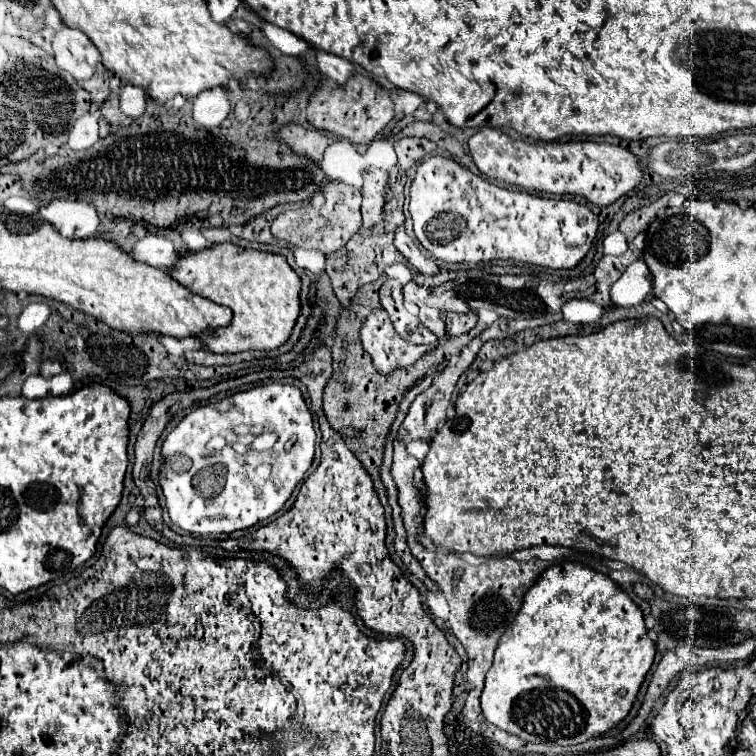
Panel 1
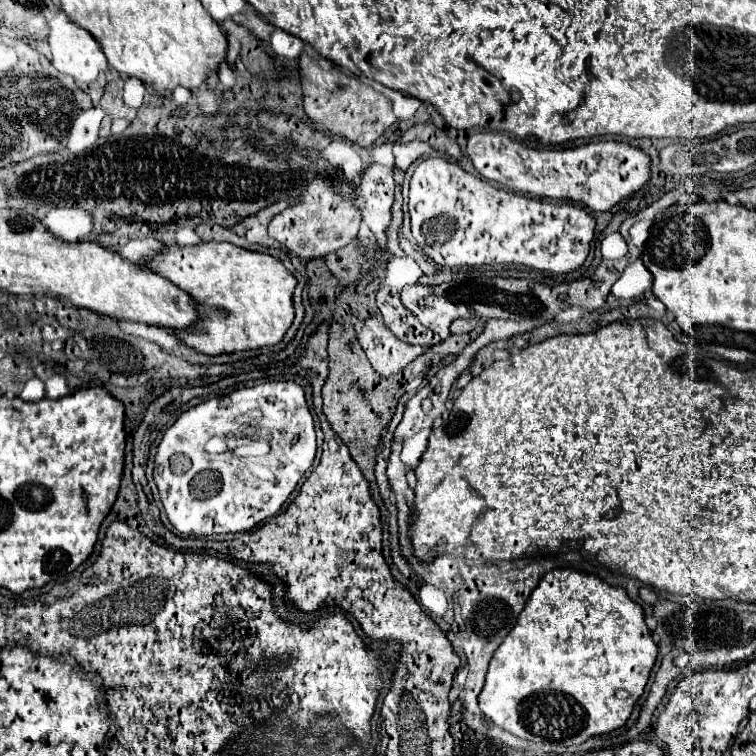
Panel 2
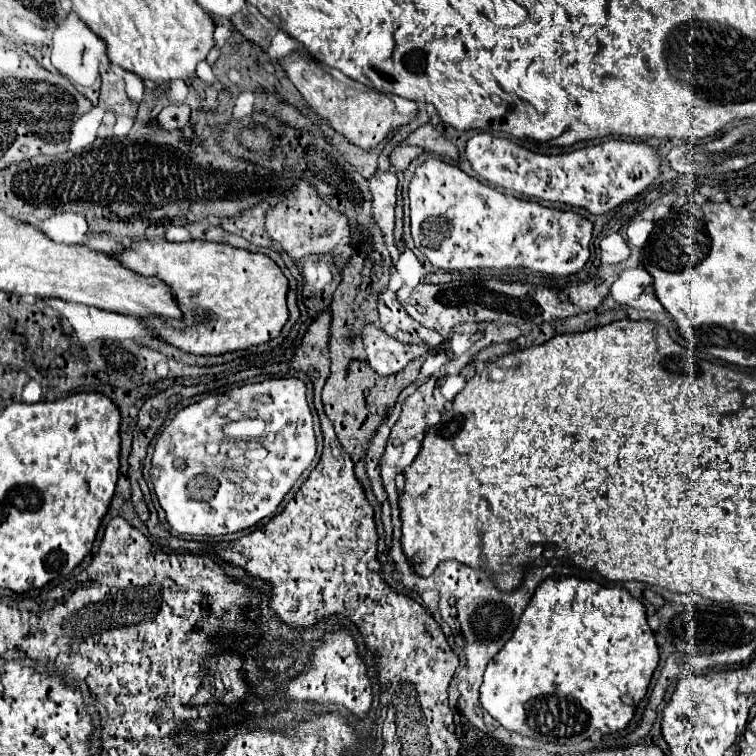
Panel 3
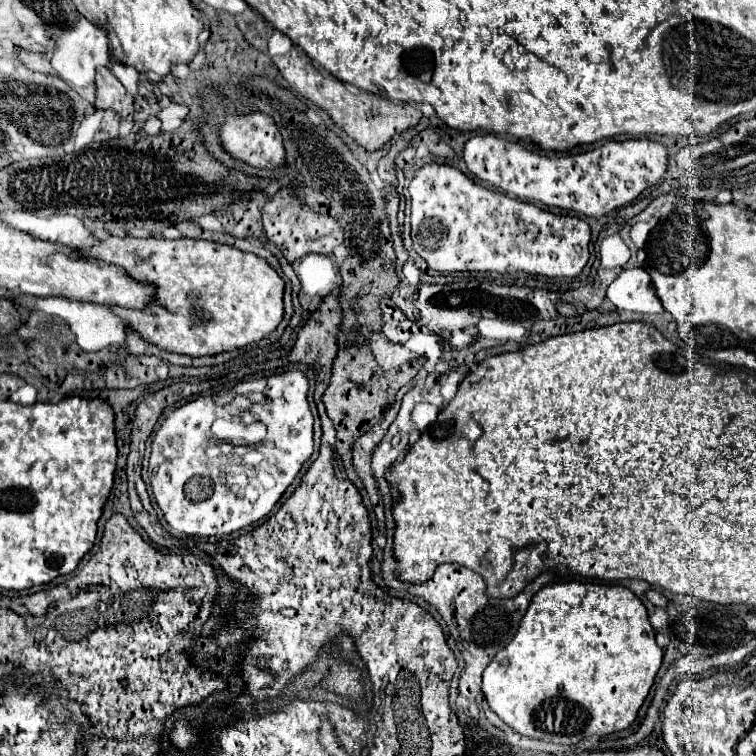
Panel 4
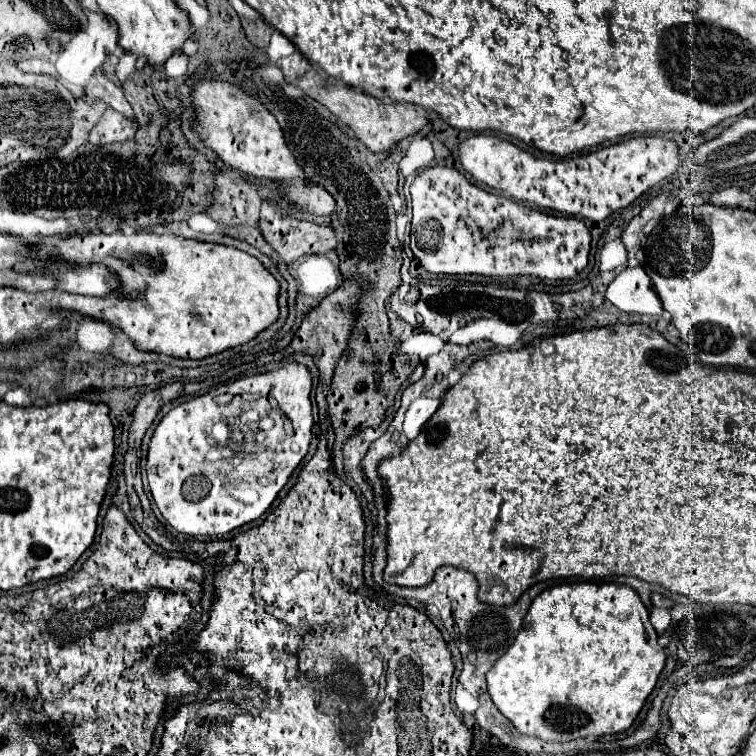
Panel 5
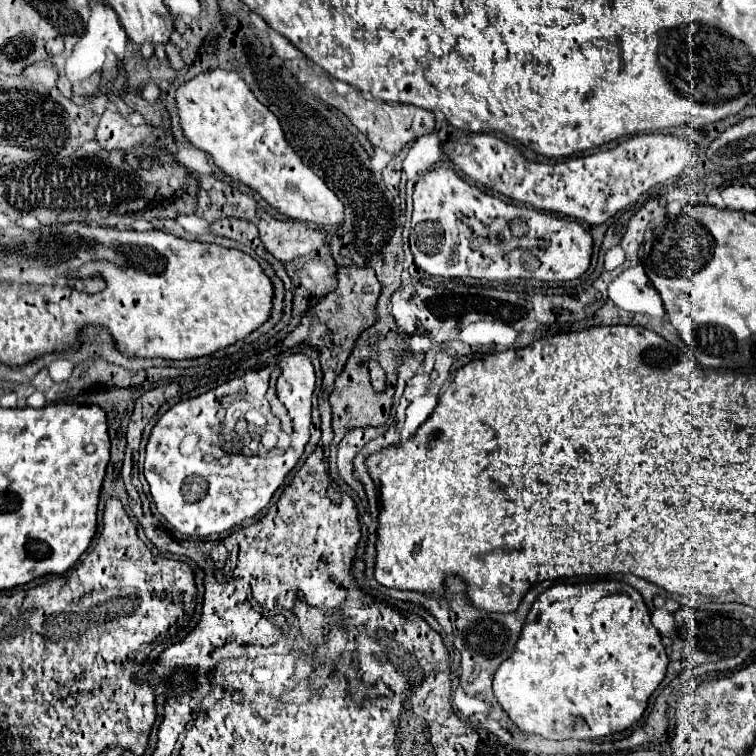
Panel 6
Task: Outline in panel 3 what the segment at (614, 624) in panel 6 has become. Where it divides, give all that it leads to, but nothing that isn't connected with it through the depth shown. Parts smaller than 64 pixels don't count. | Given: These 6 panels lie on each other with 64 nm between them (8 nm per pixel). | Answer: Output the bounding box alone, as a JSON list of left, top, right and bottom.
[480,578,660,744]

